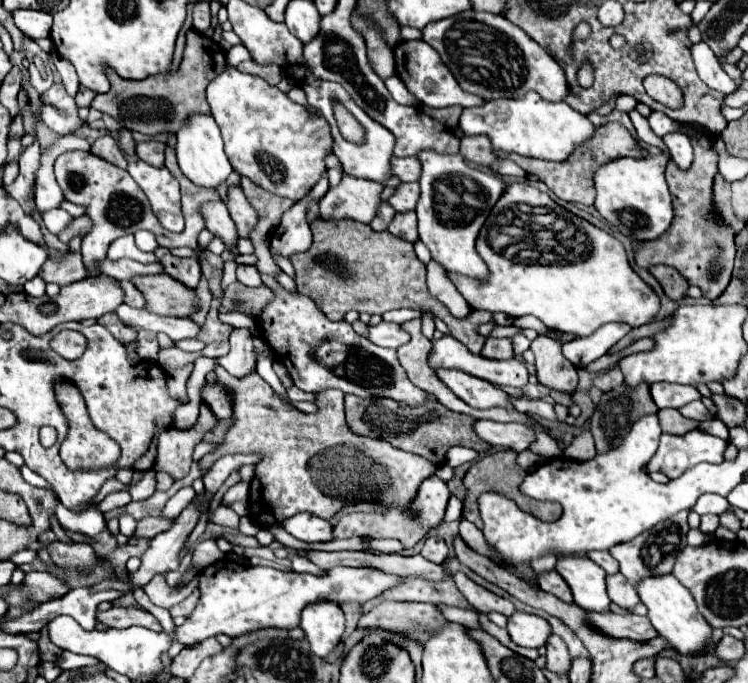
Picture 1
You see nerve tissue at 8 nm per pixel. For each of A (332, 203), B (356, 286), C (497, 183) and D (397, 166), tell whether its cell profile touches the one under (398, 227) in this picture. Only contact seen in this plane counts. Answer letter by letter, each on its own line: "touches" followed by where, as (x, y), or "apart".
A: apart
B: touches (400, 237)
C: touches (417, 224)
D: apart

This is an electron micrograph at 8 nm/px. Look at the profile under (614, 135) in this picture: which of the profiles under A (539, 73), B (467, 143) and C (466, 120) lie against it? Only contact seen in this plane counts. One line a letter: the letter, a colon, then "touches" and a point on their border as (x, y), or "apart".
A: apart
B: touches (494, 154)
C: touches (544, 159)

